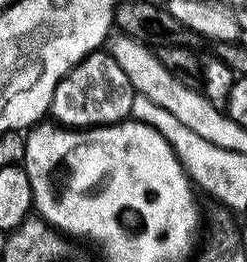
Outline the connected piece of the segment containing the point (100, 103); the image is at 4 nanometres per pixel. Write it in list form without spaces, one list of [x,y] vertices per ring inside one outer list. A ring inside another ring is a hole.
[[[99,49],[83,57],[74,67],[71,67],[65,78],[57,80],[54,96],[48,108],[49,114],[59,119],[61,126],[66,129],[89,129],[92,127],[108,127],[112,123],[121,123],[133,112],[136,92],[120,65],[110,55],[109,50]]]

